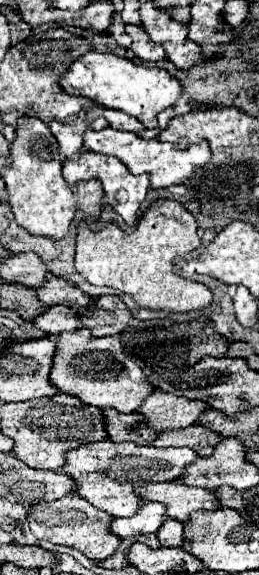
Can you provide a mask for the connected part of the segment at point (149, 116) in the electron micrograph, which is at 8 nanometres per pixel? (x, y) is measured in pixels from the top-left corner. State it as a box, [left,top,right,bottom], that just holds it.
[58,51,182,129]

